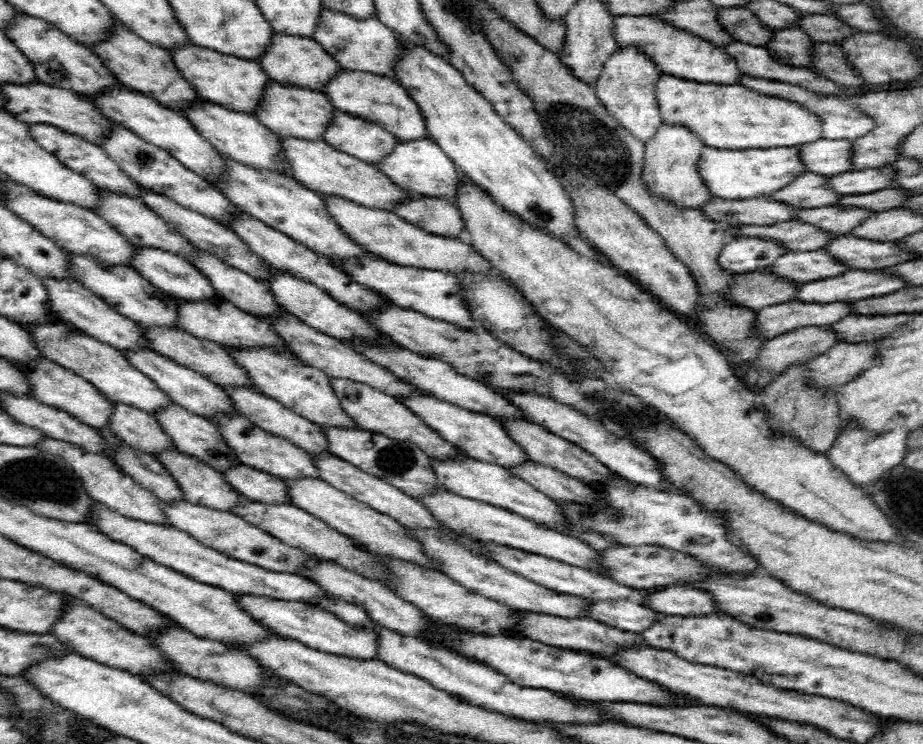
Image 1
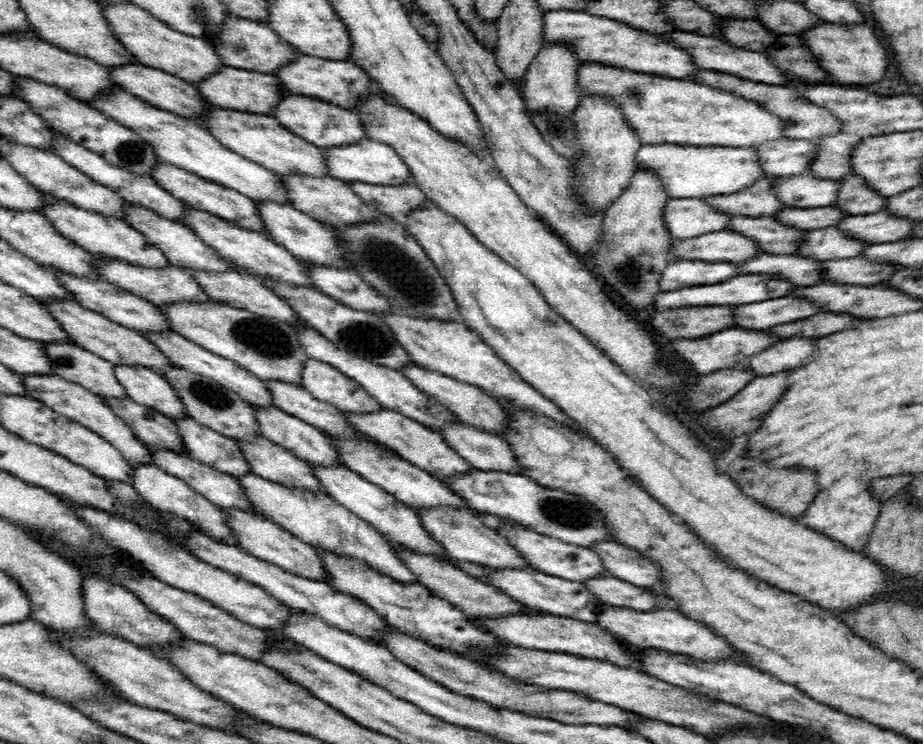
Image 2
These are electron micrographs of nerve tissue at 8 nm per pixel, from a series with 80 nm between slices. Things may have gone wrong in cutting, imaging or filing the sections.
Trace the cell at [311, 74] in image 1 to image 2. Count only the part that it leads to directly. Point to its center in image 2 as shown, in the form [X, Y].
[246, 45]

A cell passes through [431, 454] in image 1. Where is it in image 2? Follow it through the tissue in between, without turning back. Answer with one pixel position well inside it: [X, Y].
[320, 379]

